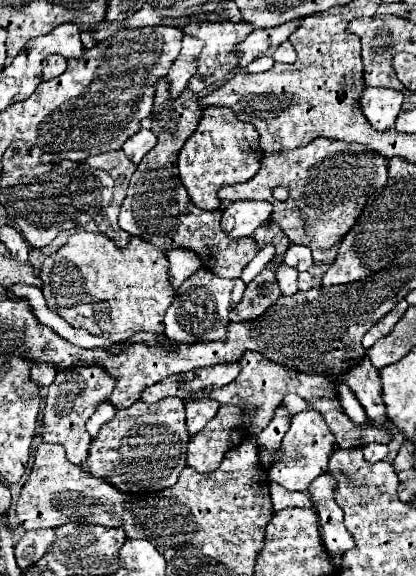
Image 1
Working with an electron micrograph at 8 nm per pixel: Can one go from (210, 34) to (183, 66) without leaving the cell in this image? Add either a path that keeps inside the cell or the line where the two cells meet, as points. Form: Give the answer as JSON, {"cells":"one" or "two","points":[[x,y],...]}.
{"cells":"two","points":[[184,35],[194,36],[204,42],[204,48],[202,53],[200,53],[200,59],[198,59],[196,74],[189,80],[188,87]]}

